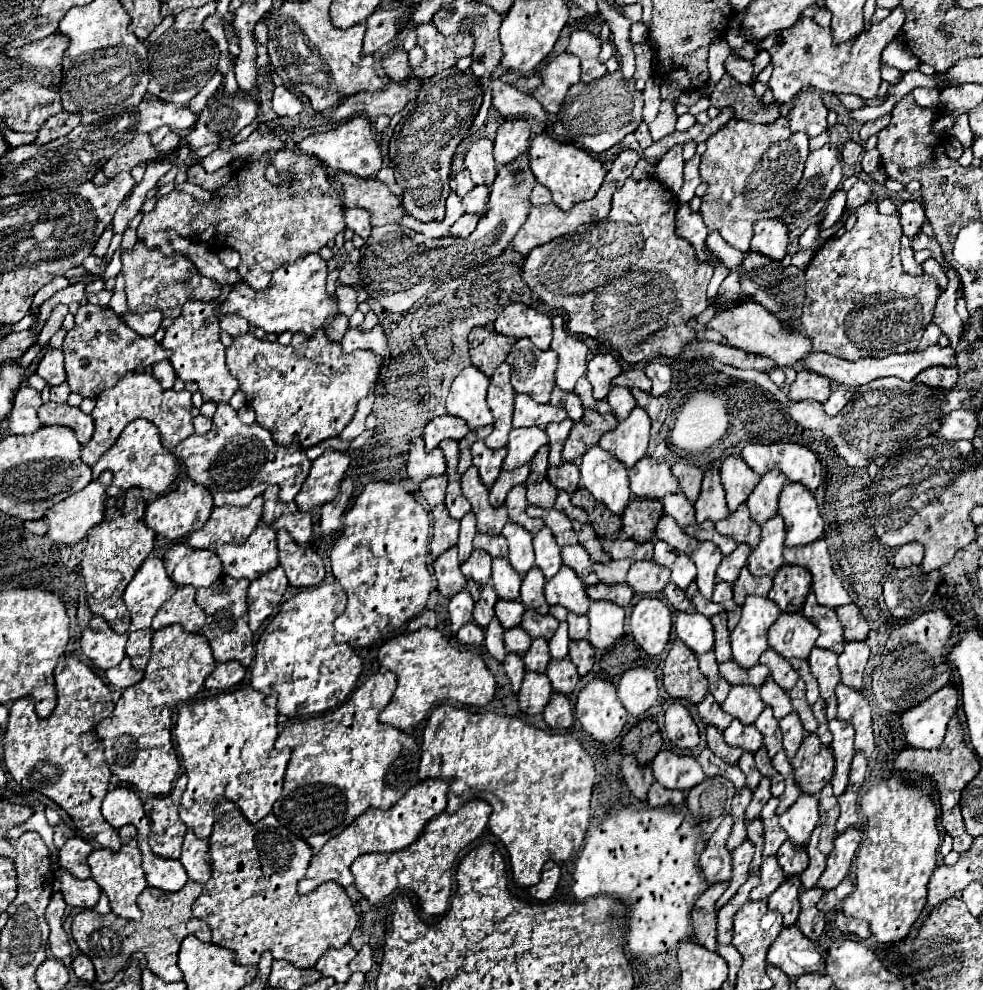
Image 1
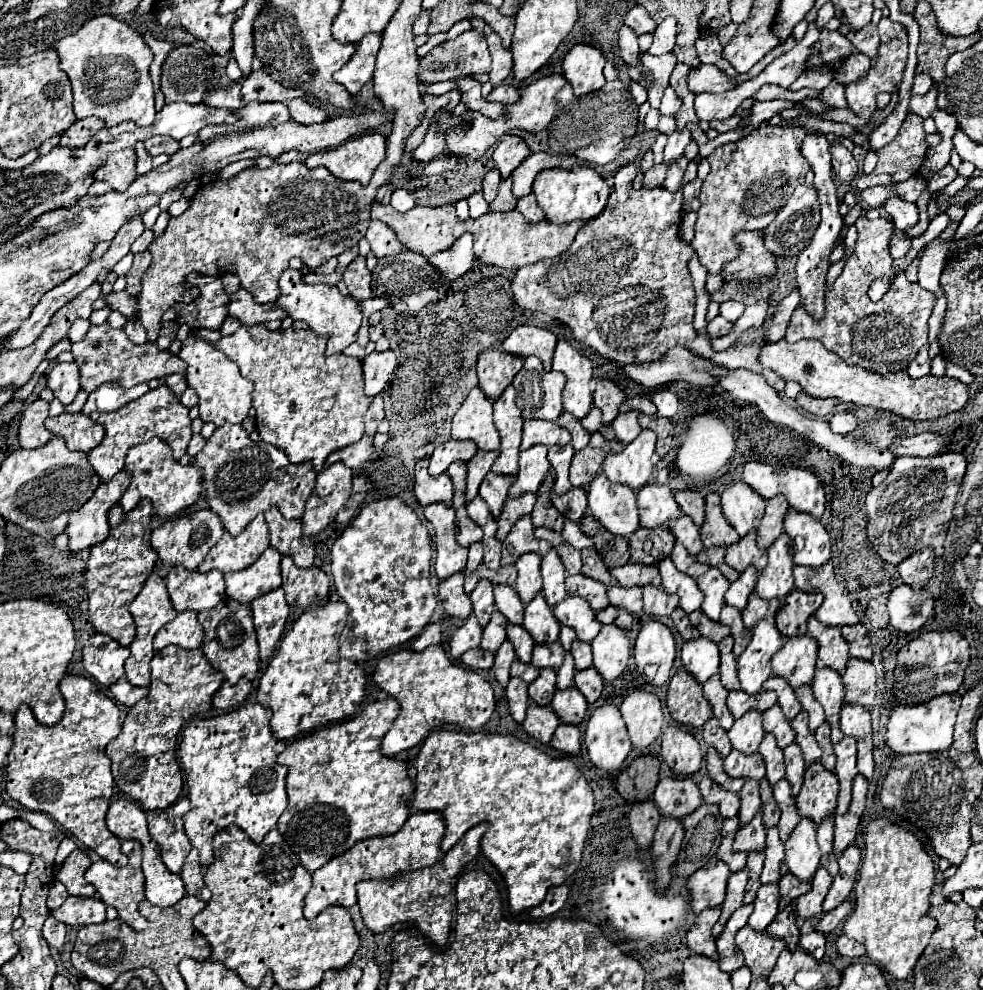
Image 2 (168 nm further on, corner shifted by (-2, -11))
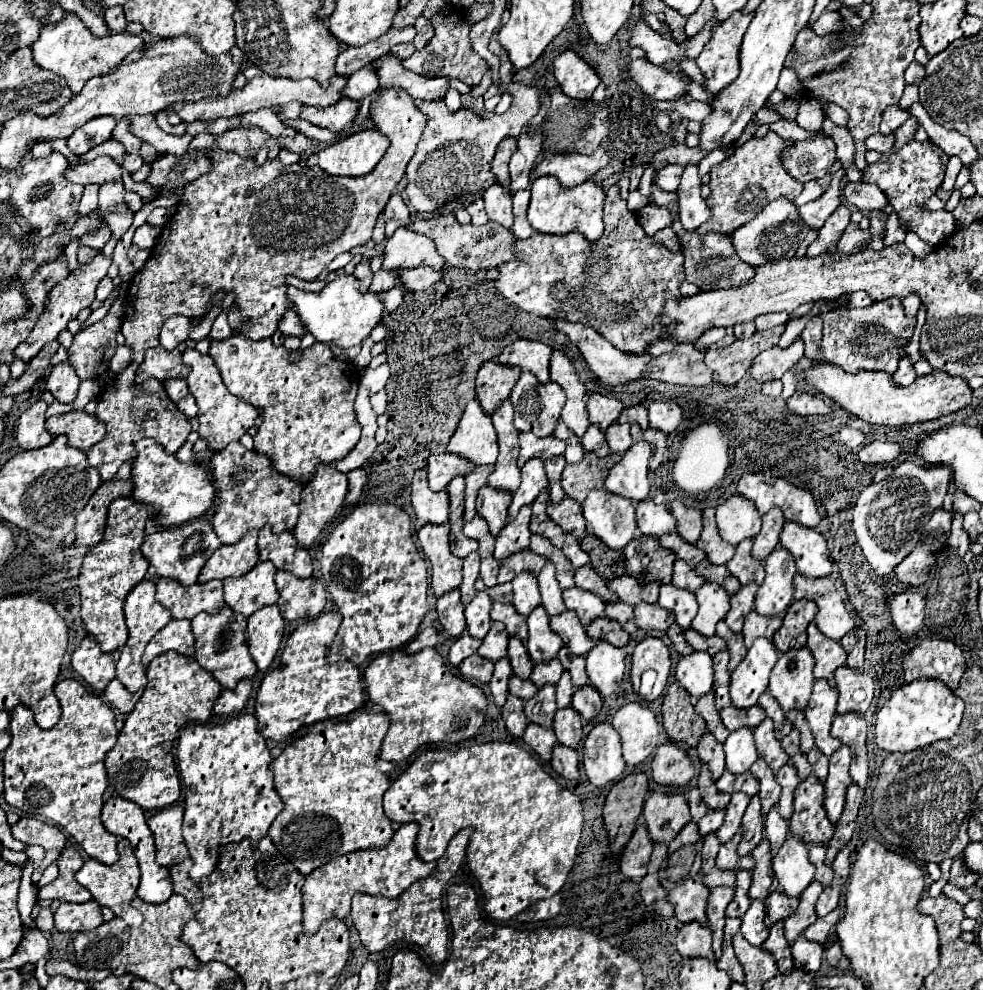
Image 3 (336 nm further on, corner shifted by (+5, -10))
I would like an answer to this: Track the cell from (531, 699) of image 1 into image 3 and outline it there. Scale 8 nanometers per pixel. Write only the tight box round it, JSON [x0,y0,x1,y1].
[523,723,555,761]

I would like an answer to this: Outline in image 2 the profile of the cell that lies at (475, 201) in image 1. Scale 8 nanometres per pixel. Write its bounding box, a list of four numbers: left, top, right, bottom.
[490,178,516,212]

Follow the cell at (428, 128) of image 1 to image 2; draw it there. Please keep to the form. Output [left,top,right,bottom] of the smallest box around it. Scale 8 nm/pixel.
[414,132,444,164]

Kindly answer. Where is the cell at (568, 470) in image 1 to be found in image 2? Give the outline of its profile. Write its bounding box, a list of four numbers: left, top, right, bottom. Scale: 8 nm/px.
[552,488,586,524]

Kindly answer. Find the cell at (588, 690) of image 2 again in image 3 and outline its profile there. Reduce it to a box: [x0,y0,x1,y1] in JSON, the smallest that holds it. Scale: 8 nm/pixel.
[571,685,603,721]

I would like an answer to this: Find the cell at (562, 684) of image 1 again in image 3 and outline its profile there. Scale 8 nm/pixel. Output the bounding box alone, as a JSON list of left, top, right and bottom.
[553,707,583,749]

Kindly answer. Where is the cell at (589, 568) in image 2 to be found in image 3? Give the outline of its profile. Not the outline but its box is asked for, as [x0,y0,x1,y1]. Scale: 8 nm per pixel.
[575,565,615,601]

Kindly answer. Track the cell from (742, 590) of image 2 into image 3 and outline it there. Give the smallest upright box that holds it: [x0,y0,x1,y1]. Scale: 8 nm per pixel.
[725,583,757,631]

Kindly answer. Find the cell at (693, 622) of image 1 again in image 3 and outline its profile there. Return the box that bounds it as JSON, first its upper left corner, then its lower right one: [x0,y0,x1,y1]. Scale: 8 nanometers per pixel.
[675,651,713,699]

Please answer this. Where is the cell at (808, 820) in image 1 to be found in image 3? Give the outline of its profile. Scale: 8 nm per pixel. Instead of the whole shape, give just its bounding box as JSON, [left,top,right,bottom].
[773,835,815,895]

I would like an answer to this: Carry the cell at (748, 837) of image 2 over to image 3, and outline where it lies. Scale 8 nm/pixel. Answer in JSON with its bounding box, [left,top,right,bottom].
[717,829,743,869]

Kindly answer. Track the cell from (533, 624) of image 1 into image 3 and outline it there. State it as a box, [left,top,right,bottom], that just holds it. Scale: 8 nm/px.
[531,657,563,685]

